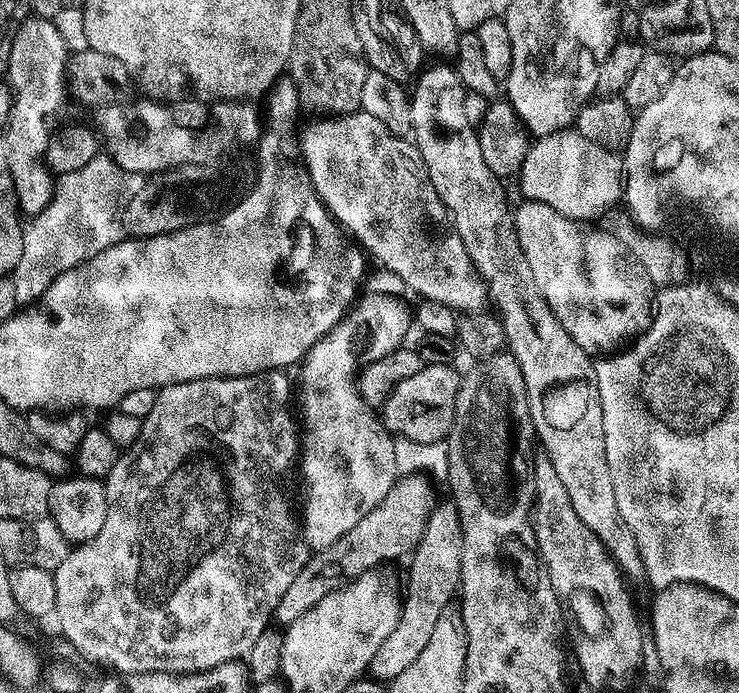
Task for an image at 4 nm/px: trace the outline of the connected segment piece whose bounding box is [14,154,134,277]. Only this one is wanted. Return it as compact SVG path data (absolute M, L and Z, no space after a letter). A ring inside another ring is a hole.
M98 154L90 162L77 168L67 169L61 180L55 181L50 199L33 215L33 220L23 225L24 242L20 245L20 261L16 263L14 272L17 277L32 276L39 268L47 264L63 265L67 256L73 261L87 260L88 257L114 246L126 236L126 213L128 203L132 201L134 191L133 173L127 172L121 164L117 164L111 156Z

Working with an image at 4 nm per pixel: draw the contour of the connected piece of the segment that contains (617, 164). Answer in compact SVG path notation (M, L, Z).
M575 130L541 137L529 151L525 174L527 199L550 206L571 220L599 221L596 219L603 212L610 211L622 200L624 162L621 153L581 140L580 133Z

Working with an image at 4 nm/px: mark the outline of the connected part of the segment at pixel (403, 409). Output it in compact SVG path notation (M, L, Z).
M424 364L418 374L398 382L390 398L382 406L382 423L397 437L404 437L416 443L430 445L447 441L454 426L454 410L458 402L461 373L455 372L452 364Z

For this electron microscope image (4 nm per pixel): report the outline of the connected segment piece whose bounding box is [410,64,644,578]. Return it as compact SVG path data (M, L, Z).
M436 64L433 68L425 67L419 73L420 81L416 89L411 89L412 101L412 136L416 148L422 154L422 162L428 171L430 182L444 203L444 211L450 217L450 223L462 238L476 271L488 285L491 303L496 303L500 311L500 320L504 323L504 336L508 339L512 356L522 370L522 378L526 382L526 394L530 402L530 418L534 422L536 439L543 455L553 463L555 473L562 478L566 491L574 504L574 511L601 539L606 550L612 555L614 562L625 577L644 576L642 554L638 550L638 542L624 524L618 514L618 502L614 498L614 482L610 482L610 466L606 462L606 438L602 434L602 402L598 394L596 381L596 365L593 357L558 322L554 310L544 301L540 289L531 279L526 278L521 265L508 257L508 252L500 248L500 223L504 220L504 192L500 189L501 181L486 166L486 158L482 158L480 137L474 124L468 121L468 108L464 105L466 89L460 83L460 75L451 65Z

